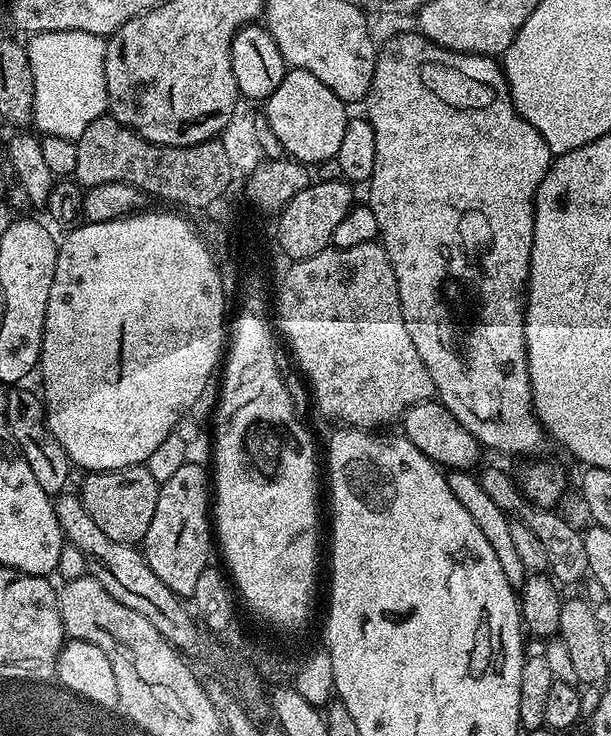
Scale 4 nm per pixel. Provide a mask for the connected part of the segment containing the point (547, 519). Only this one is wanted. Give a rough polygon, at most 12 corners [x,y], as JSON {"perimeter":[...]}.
{"perimeter":[[488,466],[483,490],[540,539],[559,585],[589,575],[586,544],[557,511],[525,499],[517,481]]}

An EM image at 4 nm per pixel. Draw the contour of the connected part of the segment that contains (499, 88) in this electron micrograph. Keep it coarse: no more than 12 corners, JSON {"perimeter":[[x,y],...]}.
{"perimeter":[[377,51],[366,203],[435,395],[535,457],[554,157],[493,57]]}

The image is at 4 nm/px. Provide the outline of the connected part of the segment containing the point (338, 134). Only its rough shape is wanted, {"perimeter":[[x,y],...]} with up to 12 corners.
{"perimeter":[[301,68],[266,101],[291,159],[336,157],[349,109]]}

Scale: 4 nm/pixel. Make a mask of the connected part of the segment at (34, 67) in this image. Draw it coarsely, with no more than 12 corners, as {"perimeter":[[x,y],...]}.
{"perimeter":[[105,37],[27,41],[32,119],[75,141],[108,112]]}

